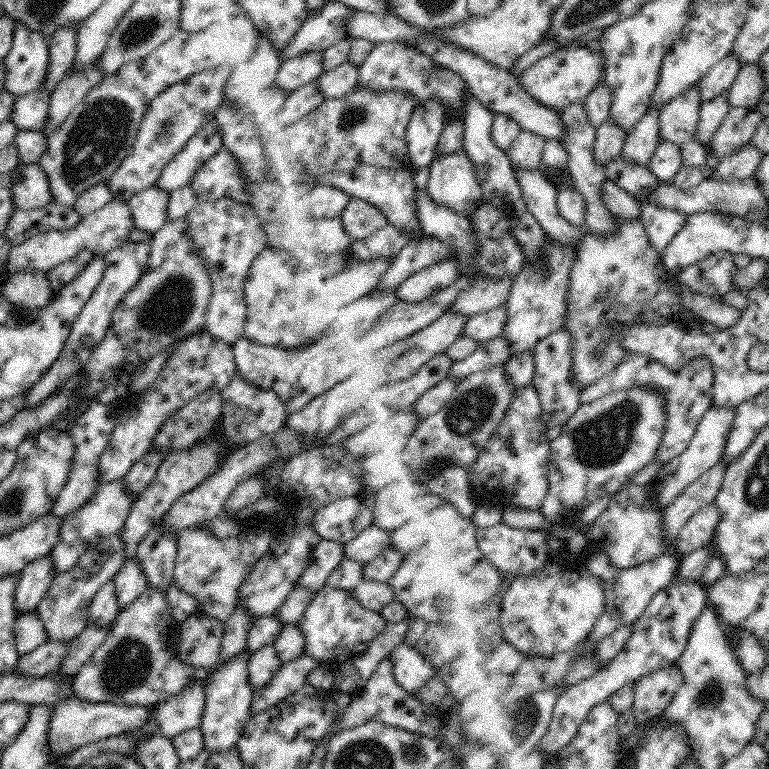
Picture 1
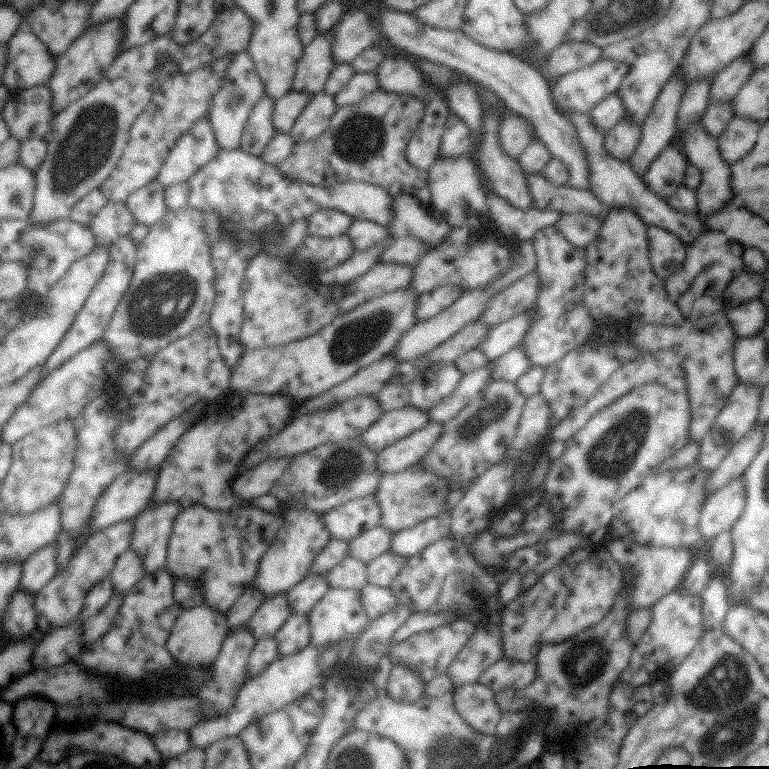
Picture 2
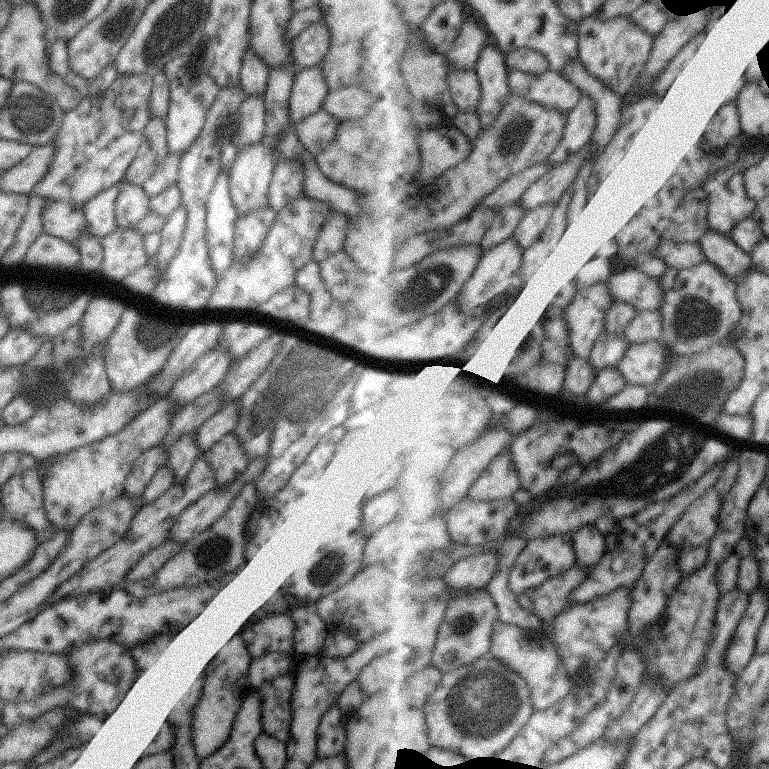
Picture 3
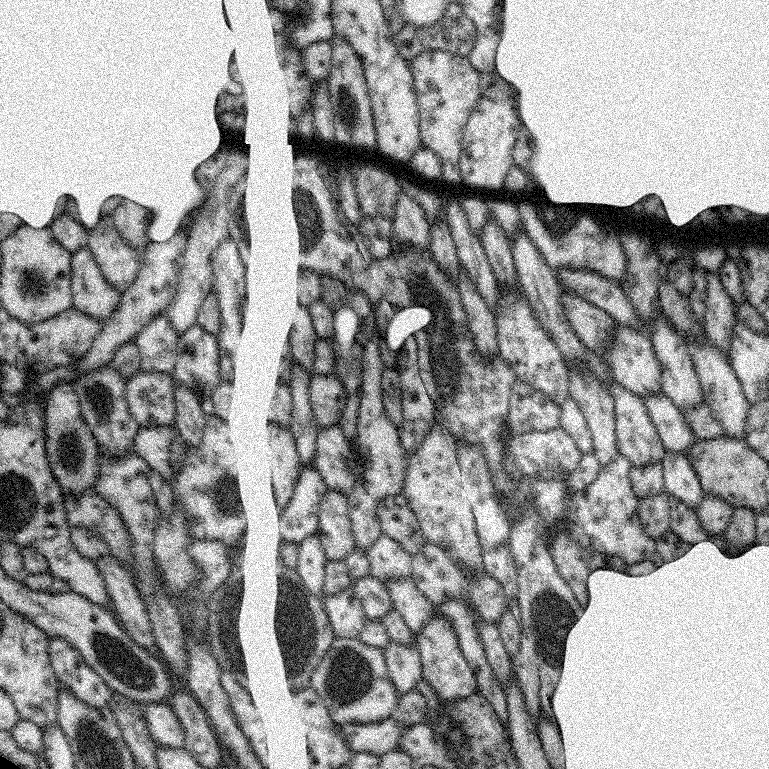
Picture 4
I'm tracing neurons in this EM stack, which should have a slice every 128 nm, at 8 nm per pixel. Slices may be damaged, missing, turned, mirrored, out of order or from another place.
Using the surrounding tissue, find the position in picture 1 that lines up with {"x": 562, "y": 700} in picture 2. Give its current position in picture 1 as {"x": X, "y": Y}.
{"x": 553, "y": 703}

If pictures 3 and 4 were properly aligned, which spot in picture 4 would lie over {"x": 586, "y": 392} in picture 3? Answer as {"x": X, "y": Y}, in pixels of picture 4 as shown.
{"x": 339, "y": 549}

